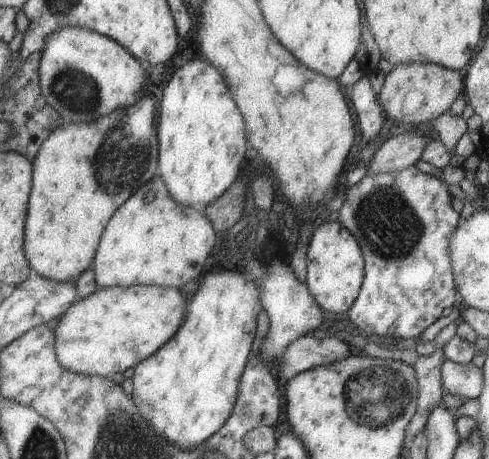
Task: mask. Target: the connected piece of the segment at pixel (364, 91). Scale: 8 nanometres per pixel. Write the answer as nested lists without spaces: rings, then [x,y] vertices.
[[[367,76],[352,85],[349,94],[351,105],[359,119],[359,129],[365,137],[375,139],[383,127],[385,112],[380,104],[379,96],[373,91]]]

